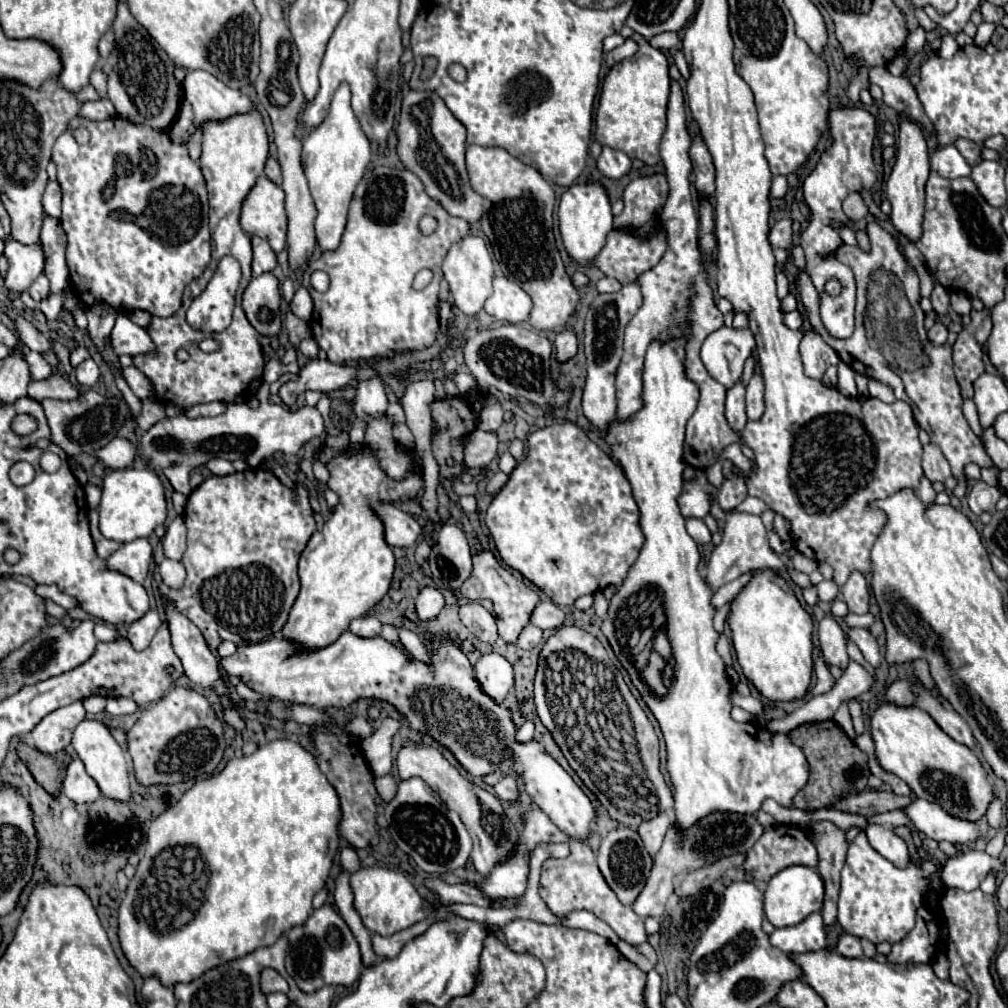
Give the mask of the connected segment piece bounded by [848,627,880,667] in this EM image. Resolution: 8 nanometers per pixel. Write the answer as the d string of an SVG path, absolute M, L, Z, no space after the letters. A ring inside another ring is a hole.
M860 627L848 629L848 639L858 645L858 649L864 655L864 659L872 667L878 667L880 665L880 649L878 649L878 643L876 643L876 639L872 637L872 633L868 629L860 629Z

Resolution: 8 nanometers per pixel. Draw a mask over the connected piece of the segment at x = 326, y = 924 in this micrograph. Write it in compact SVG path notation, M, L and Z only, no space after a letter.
M330 905L316 909L306 919L304 925L292 927L288 933L288 939L290 939L290 951L286 955L286 971L304 993L314 993L324 985L348 987L360 977L364 969L354 935L350 935L348 925Z

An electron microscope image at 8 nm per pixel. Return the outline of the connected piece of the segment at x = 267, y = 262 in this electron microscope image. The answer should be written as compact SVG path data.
M252 237L252 251L254 251L254 259L252 259L252 271L254 271L254 275L272 271L276 267L276 253L260 237Z

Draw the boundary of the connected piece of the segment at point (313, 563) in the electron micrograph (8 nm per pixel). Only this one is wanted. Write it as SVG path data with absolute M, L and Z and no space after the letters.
M358 447L354 453L348 451L340 451L336 453L330 461L328 461L328 471L330 471L330 479L328 479L328 489L332 489L338 495L338 505L332 509L330 519L324 523L322 531L316 531L308 545L304 547L302 555L300 555L300 595L290 611L290 617L282 629L284 637L294 639L298 643L302 643L304 647L316 649L316 647L326 647L330 643L334 643L342 631L348 629L348 623L354 617L362 617L370 611L370 607L374 607L390 589L392 583L392 573L394 573L394 553L390 549L390 545L386 545L386 537L382 537L382 521L378 521L378 517L374 517L374 509L370 509L370 505L374 505L374 501L386 501L386 503L402 503L408 499L414 499L422 489L424 489L424 479L420 473L420 467L414 467L406 473L404 479L390 479L378 461L378 455L372 447Z

